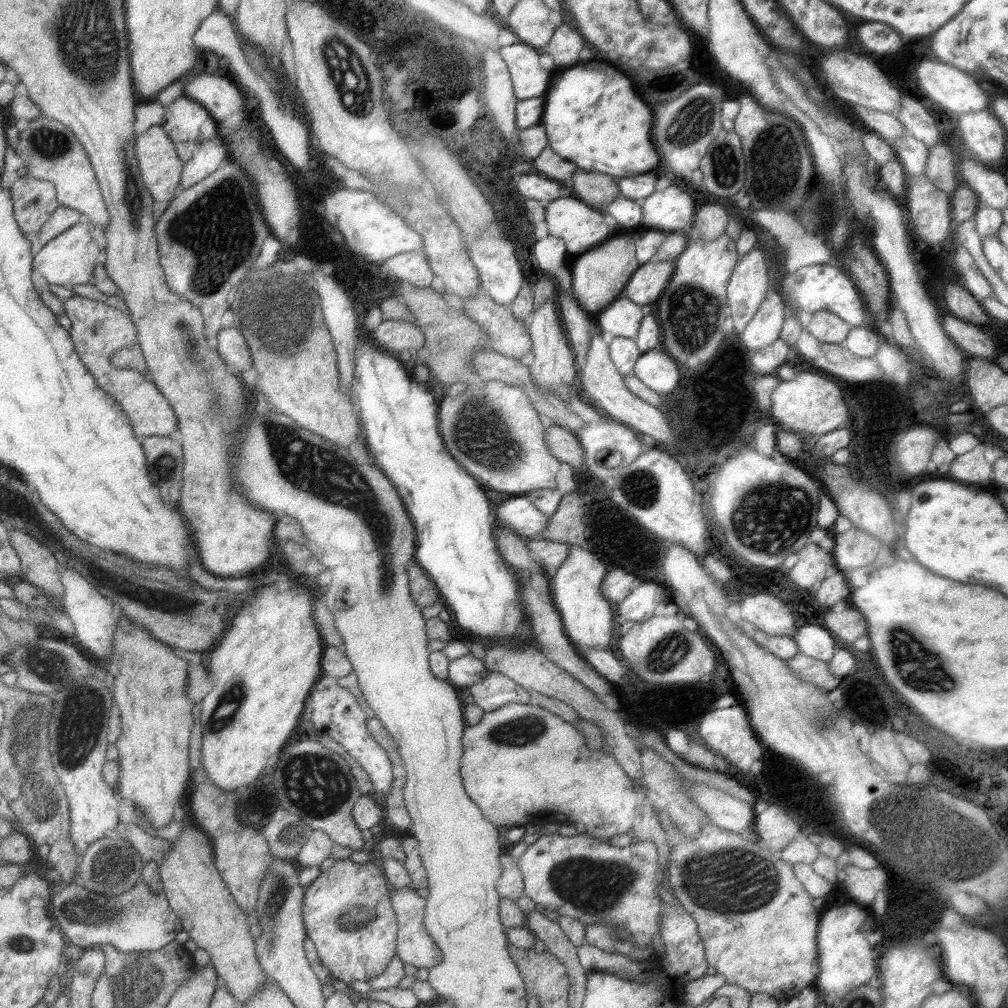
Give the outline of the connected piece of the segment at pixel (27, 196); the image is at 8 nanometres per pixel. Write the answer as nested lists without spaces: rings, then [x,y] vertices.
[[[23,176],[13,182],[9,194],[13,202],[13,218],[25,238],[27,234],[39,232],[59,206],[55,184],[41,182],[31,176]]]

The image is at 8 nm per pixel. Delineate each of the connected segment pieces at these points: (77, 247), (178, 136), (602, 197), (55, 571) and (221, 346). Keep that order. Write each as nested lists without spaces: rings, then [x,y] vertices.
[[[73,224],[69,230],[59,234],[57,238],[49,240],[33,258],[33,270],[37,270],[49,284],[63,286],[63,288],[73,288],[75,284],[93,284],[99,292],[105,296],[117,294],[117,284],[109,278],[105,266],[97,264],[97,258],[101,254],[101,248],[93,240],[93,234],[89,232],[91,224]]]
[[[181,96],[171,106],[165,106],[163,122],[159,124],[171,142],[189,142],[197,140],[199,142],[199,126],[209,118],[211,114],[195,100]]]
[[[577,168],[573,172],[569,186],[575,198],[579,198],[585,206],[597,210],[603,204],[611,204],[621,194],[617,180],[613,176],[599,174],[599,172],[585,172],[583,168]]]
[[[21,530],[11,532],[11,546],[21,560],[23,580],[33,584],[41,594],[59,600],[65,594],[65,588],[61,582],[59,564],[49,552],[49,548],[41,546],[37,540],[33,540],[27,532]]]
[[[233,324],[231,328],[221,328],[217,334],[217,352],[223,360],[225,366],[229,366],[233,372],[245,372],[253,368],[251,364],[251,352],[245,342],[245,336],[237,326]]]

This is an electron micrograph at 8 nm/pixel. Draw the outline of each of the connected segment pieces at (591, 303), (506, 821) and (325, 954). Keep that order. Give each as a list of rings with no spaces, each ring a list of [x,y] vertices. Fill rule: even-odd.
[[[649,230],[641,238],[627,238],[627,236],[611,238],[603,242],[601,246],[595,246],[593,250],[587,250],[585,254],[581,254],[575,260],[573,270],[571,270],[573,272],[573,292],[571,294],[577,298],[579,306],[591,316],[605,310],[605,306],[609,306],[613,300],[621,296],[633,272],[651,260],[651,256],[657,252],[663,238],[665,238],[663,230]]]
[[[503,704],[501,708],[493,710],[493,712],[485,712],[483,718],[475,724],[475,726],[465,726],[463,730],[463,738],[461,738],[461,746],[463,746],[463,754],[461,754],[461,766],[459,766],[459,774],[463,780],[463,788],[467,792],[467,796],[471,798],[471,802],[475,802],[481,810],[481,814],[493,824],[493,826],[525,826],[525,824],[583,824],[587,828],[587,834],[593,838],[611,838],[617,834],[625,834],[631,830],[631,824],[637,816],[637,804],[641,800],[641,796],[635,792],[635,784],[631,782],[631,778],[627,776],[627,772],[617,764],[613,754],[605,754],[603,750],[589,750],[585,744],[585,736],[571,726],[569,722],[565,722],[563,718],[555,716],[553,712],[539,708],[539,706],[531,706],[531,704]]]
[[[337,860],[327,872],[321,872],[311,886],[303,892],[303,926],[307,932],[307,940],[315,944],[321,964],[329,970],[337,982],[351,986],[353,982],[369,982],[383,974],[397,956],[397,918],[391,908],[391,888],[385,880],[383,868],[373,866],[371,862],[353,864],[349,860]]]

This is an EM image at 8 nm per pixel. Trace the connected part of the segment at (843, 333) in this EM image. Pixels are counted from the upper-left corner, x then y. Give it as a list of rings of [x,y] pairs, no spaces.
[[[819,310],[819,312],[813,312],[811,322],[809,322],[809,326],[805,330],[813,338],[817,338],[821,344],[837,344],[839,346],[847,338],[847,334],[851,330],[851,324],[843,322],[833,312]]]

